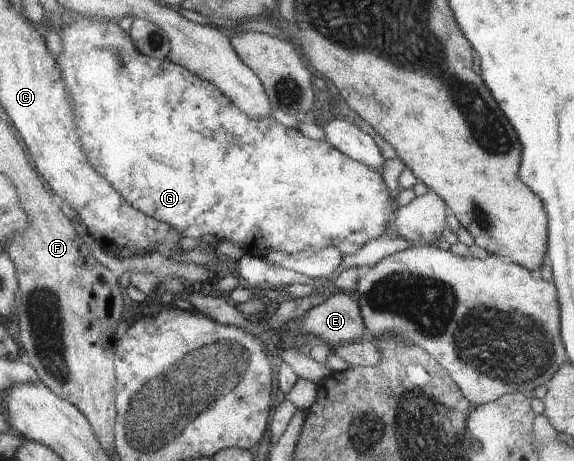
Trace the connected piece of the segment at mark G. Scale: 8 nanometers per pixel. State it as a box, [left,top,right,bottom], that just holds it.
[55,17,397,258]

